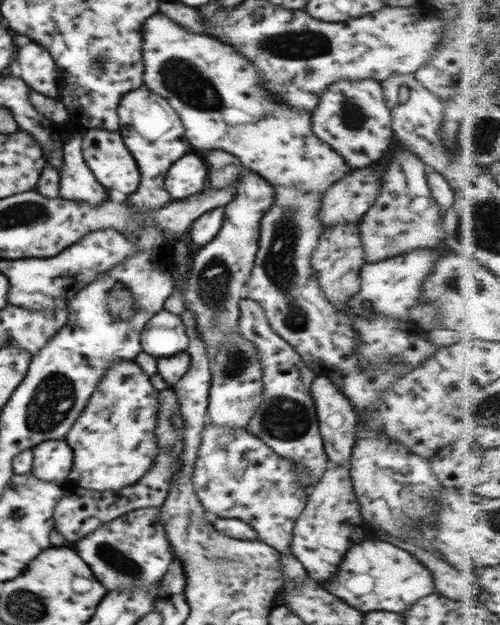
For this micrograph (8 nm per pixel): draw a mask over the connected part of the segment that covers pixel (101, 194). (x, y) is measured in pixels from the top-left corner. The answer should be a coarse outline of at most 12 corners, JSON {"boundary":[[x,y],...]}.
{"boundary":[[76,125],[62,146],[60,197],[101,204],[109,190],[81,156],[87,130]]}

